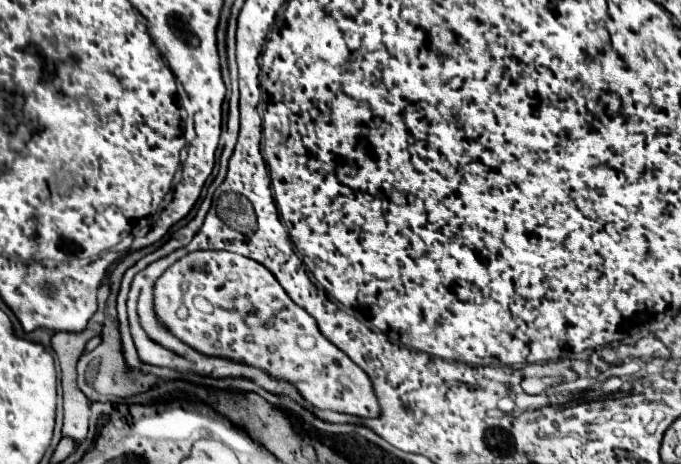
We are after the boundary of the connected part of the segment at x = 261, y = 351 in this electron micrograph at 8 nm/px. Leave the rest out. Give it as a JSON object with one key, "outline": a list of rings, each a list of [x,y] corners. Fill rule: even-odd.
{"outline":[[[228,251],[188,253],[156,281],[154,305],[158,321],[186,345],[204,355],[244,361],[264,369],[274,377],[286,379],[294,383],[298,391],[318,409],[332,409],[358,417],[376,417],[380,411],[368,375],[318,331],[316,321],[284,293],[284,289],[264,265],[248,257],[240,257]]]}

